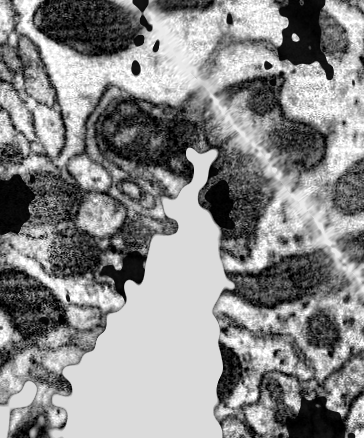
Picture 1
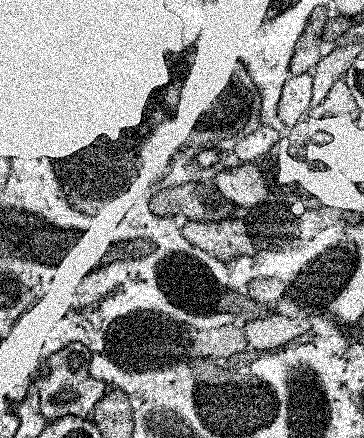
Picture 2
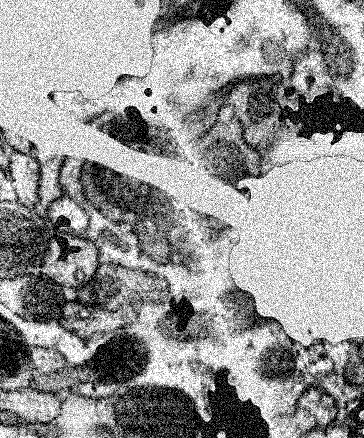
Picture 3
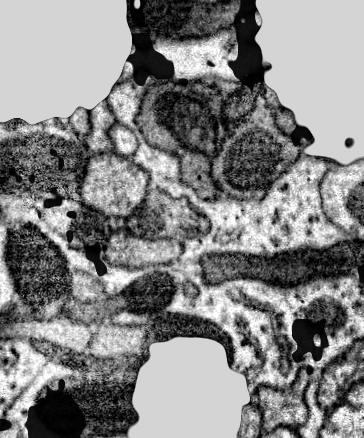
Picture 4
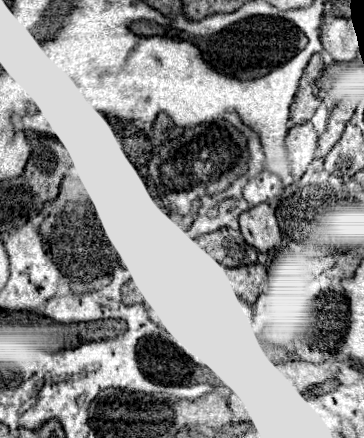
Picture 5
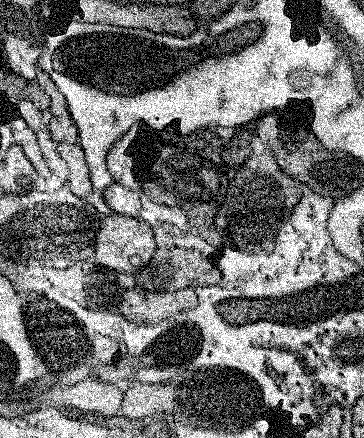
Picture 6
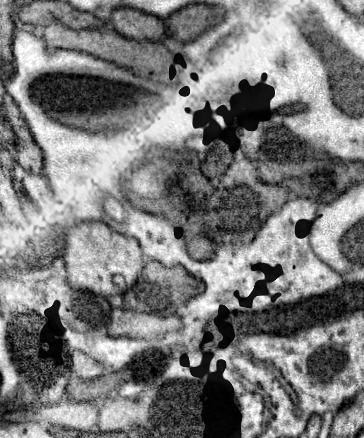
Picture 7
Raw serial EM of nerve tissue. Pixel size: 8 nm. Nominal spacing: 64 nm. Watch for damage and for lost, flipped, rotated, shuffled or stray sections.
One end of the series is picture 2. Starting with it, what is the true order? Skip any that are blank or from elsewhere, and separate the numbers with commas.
2, 1, 5, 3, 6, 4, 7

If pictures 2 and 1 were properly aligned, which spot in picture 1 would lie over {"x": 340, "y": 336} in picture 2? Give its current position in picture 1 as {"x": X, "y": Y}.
{"x": 4, "y": 367}

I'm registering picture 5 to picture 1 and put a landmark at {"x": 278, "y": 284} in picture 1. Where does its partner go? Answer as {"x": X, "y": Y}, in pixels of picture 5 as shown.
{"x": 42, "y": 330}

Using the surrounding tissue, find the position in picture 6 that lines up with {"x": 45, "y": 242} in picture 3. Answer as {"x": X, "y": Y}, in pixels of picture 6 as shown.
{"x": 98, "y": 226}

